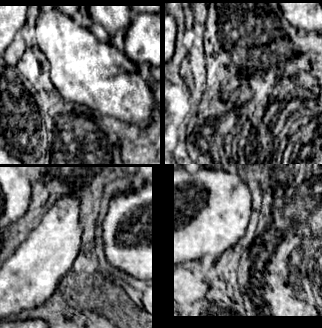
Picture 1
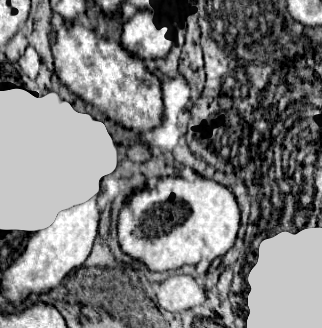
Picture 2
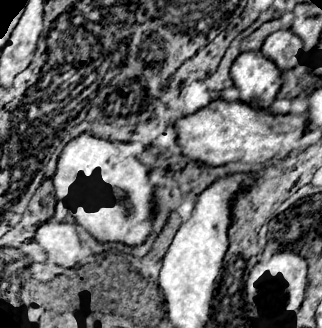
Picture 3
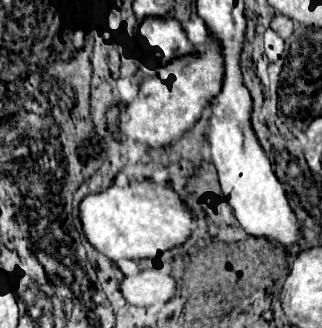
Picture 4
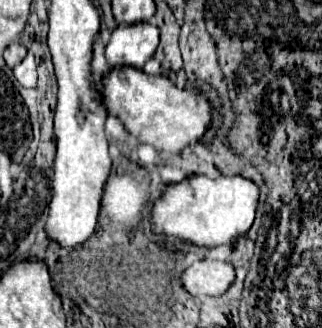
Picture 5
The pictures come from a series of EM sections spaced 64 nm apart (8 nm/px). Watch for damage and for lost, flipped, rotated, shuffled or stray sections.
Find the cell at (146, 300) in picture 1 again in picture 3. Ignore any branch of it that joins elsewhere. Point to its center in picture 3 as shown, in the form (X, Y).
(60, 242)

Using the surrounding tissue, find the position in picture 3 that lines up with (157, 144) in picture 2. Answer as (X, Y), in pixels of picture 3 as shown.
(176, 151)

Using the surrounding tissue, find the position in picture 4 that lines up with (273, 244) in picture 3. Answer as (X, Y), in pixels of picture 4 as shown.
(293, 127)

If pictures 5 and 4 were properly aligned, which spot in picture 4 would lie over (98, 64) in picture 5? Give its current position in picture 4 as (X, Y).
(203, 54)

